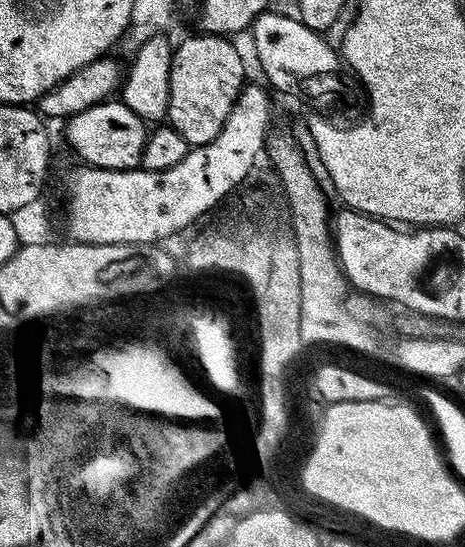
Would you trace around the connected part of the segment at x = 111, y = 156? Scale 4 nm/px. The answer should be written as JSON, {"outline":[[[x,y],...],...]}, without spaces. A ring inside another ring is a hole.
{"outline":[[[109,99],[94,107],[80,111],[65,120],[64,135],[67,143],[87,166],[106,170],[130,170],[140,165],[145,139],[148,134],[147,122],[135,115],[124,102]]]}

